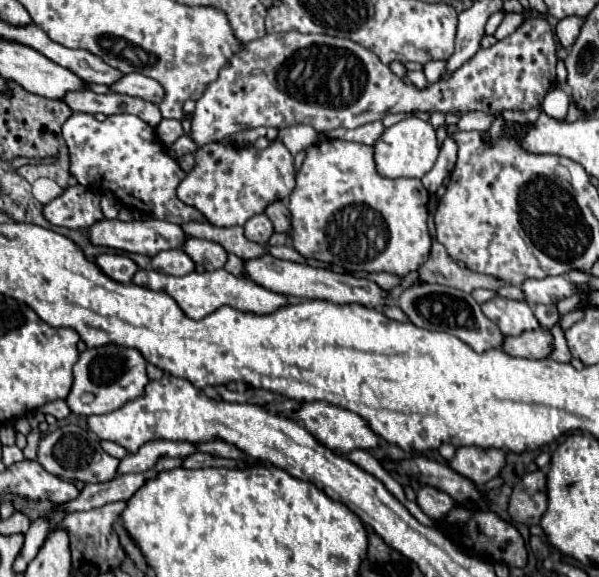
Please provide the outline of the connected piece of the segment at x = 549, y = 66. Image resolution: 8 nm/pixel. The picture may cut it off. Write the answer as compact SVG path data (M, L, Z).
M532 17L524 25L520 25L512 35L498 41L488 49L480 49L466 65L462 65L448 81L430 83L426 89L418 89L414 85L404 83L396 77L388 65L384 65L374 53L366 47L340 37L330 35L304 35L304 33L270 33L258 41L246 43L244 49L232 57L230 67L222 69L220 77L210 83L202 99L196 103L194 119L192 119L192 133L190 137L198 145L206 145L212 141L224 141L228 135L252 129L252 127L274 127L284 129L290 125L306 123L312 125L316 131L330 131L330 129L354 129L366 125L376 119L384 119L390 113L400 111L454 111L454 113L468 113L468 111L486 111L498 113L504 109L510 111L528 111L542 103L546 93L556 85L556 41L554 31L550 29L544 17Z

